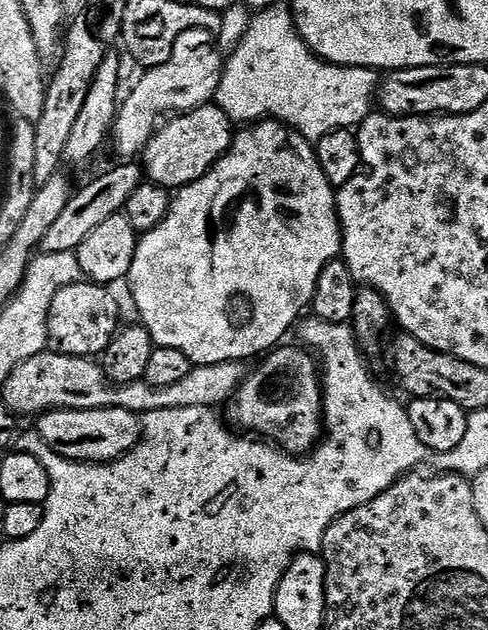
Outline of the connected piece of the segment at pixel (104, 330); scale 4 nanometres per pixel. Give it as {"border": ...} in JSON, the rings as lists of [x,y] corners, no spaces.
{"border":[[[79,281],[60,289],[52,299],[52,309],[48,309],[47,348],[81,359],[101,356],[120,330],[118,299],[110,291],[113,290],[109,286],[89,281]]]}

